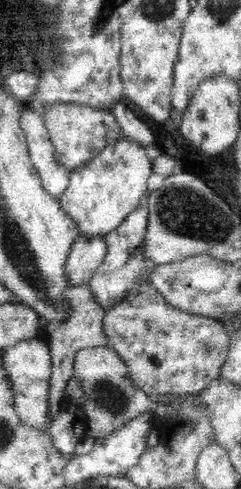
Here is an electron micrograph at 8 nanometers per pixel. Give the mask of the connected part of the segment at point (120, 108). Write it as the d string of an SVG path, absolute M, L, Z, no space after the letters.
M118 101L109 105L109 111L115 115L115 119L120 124L123 132L123 138L137 141L147 149L153 151L153 142L155 142L155 136L153 132L149 130L149 126L140 120L125 103Z

